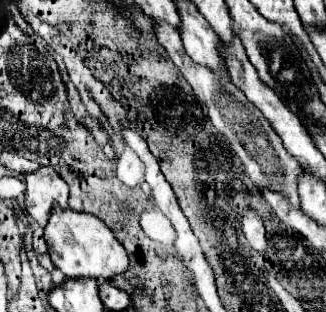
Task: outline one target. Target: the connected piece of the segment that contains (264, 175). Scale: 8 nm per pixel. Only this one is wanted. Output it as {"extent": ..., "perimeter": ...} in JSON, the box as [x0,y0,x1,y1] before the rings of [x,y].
{"extent":[155,24,299,206],"perimeter":[[[155,24],[155,34],[159,44],[167,50],[169,58],[173,60],[173,64],[179,68],[179,72],[183,74],[183,78],[193,86],[195,94],[203,100],[203,104],[207,106],[209,118],[213,122],[213,126],[225,134],[225,138],[229,140],[231,148],[235,150],[235,154],[241,158],[247,174],[251,176],[251,180],[255,182],[255,186],[261,190],[263,186],[273,186],[273,190],[277,192],[285,192],[285,196],[289,196],[289,200],[293,204],[299,206],[299,196],[297,196],[297,176],[299,176],[299,162],[285,150],[279,134],[273,130],[273,126],[265,120],[263,112],[257,110],[257,106],[253,108],[253,104],[249,104],[249,100],[245,98],[245,94],[229,80],[229,76],[221,70],[221,74],[217,74],[217,70],[211,70],[209,66],[197,64],[189,58],[189,54],[185,52],[179,32],[171,26],[171,24]]]}

